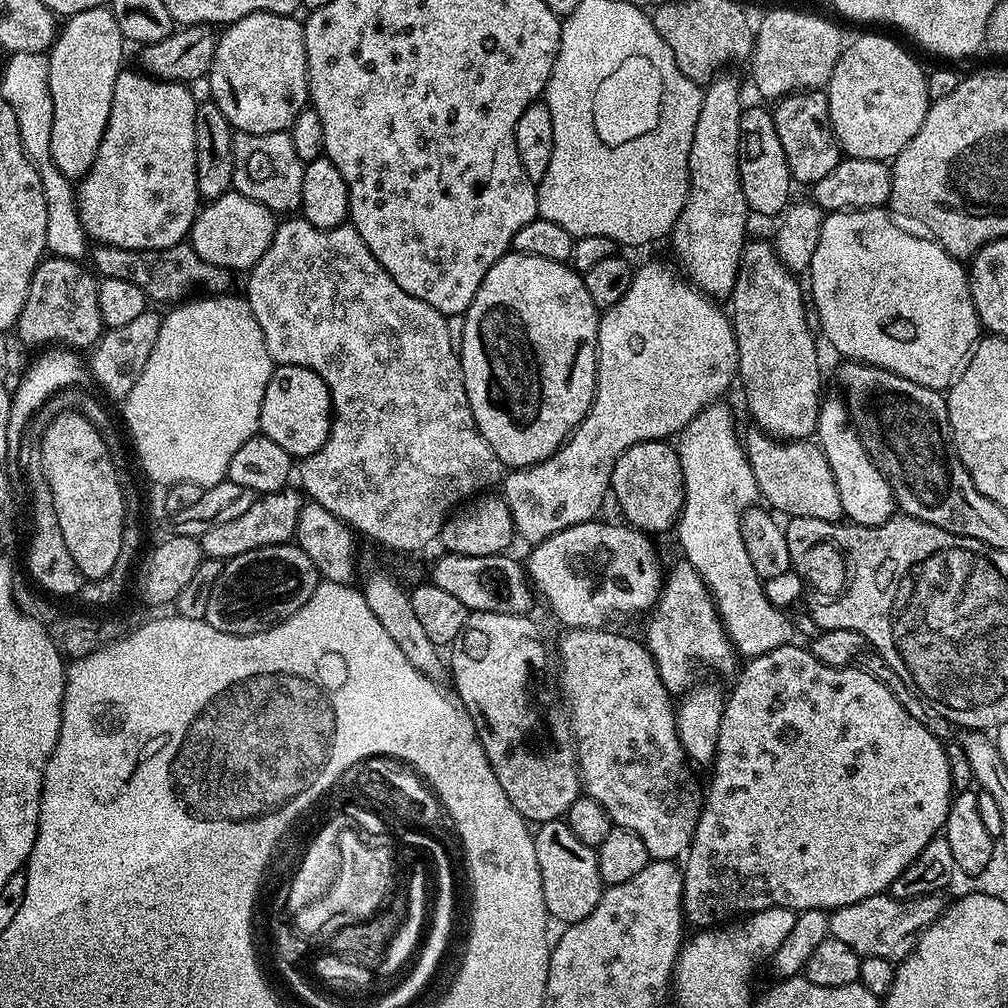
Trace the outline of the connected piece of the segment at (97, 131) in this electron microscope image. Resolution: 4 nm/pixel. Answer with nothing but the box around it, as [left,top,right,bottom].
[46,6,126,182]

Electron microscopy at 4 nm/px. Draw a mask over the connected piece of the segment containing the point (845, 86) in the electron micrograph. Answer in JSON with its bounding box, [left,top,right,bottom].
[826,36,928,161]

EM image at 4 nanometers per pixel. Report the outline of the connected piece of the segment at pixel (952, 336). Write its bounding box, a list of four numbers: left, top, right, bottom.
[806,207,982,390]

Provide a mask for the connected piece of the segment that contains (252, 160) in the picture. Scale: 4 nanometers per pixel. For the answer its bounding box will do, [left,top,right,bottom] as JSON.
[232,132,304,214]

